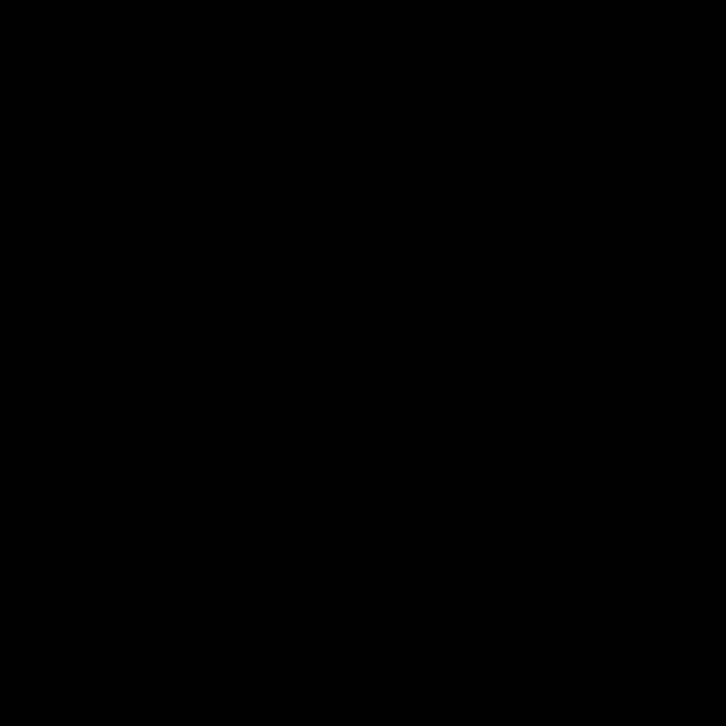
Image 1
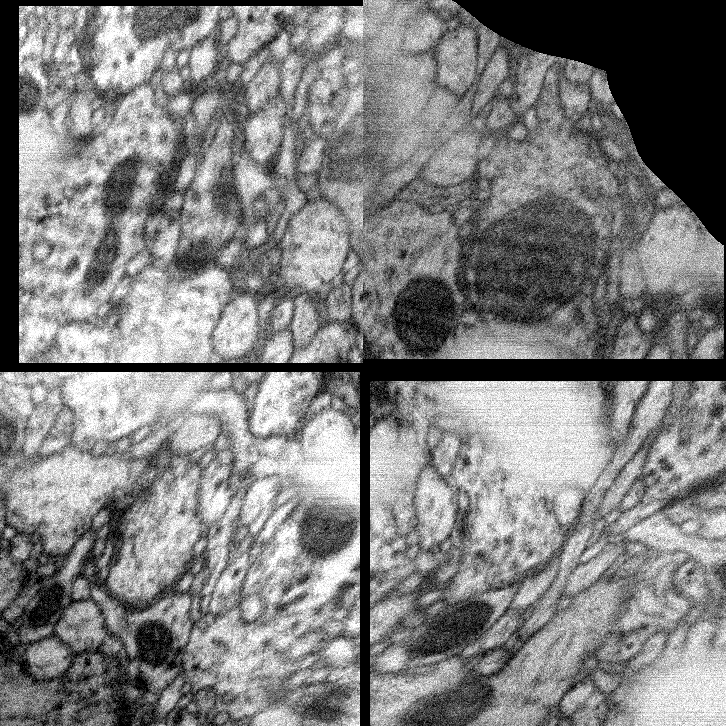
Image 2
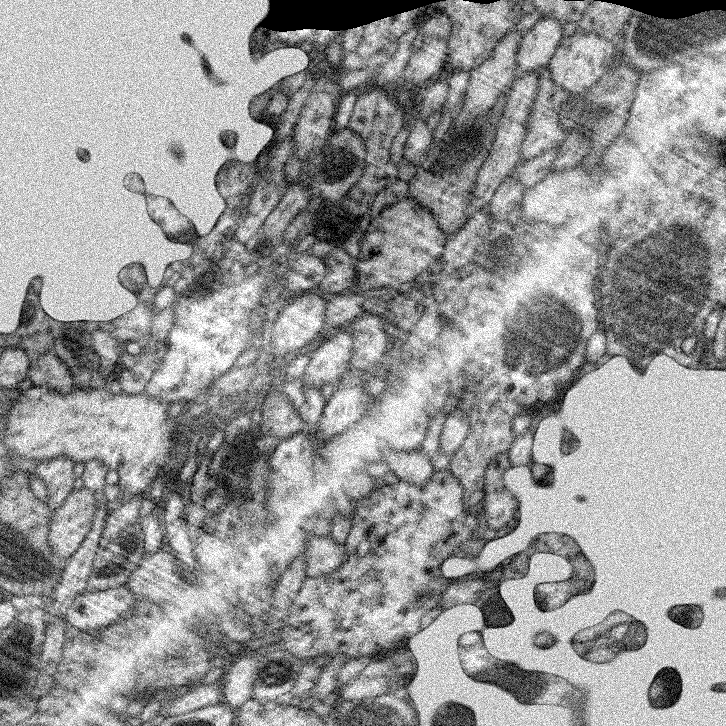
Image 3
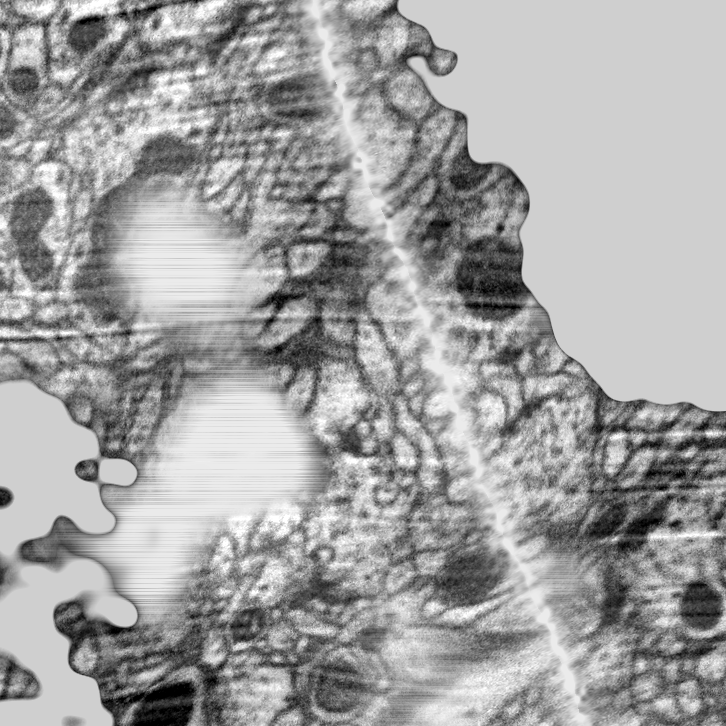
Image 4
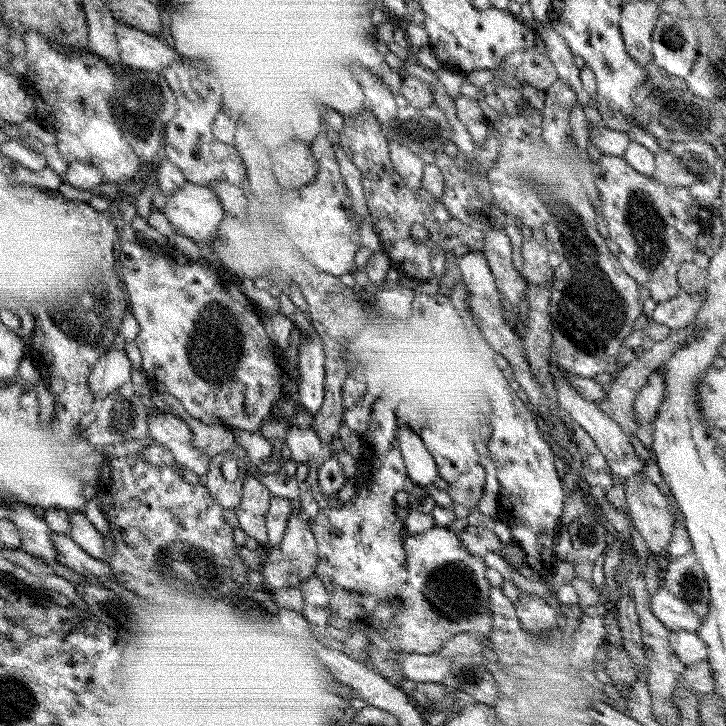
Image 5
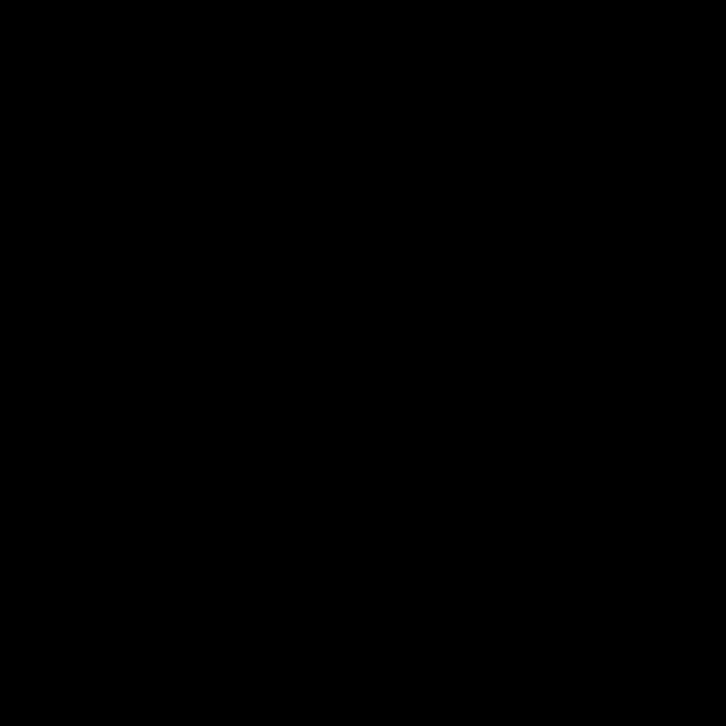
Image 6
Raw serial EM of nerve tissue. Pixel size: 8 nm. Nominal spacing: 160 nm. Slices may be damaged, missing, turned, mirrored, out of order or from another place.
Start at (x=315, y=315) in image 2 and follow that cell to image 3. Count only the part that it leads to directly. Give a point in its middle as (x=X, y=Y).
(x=370, y=339)

